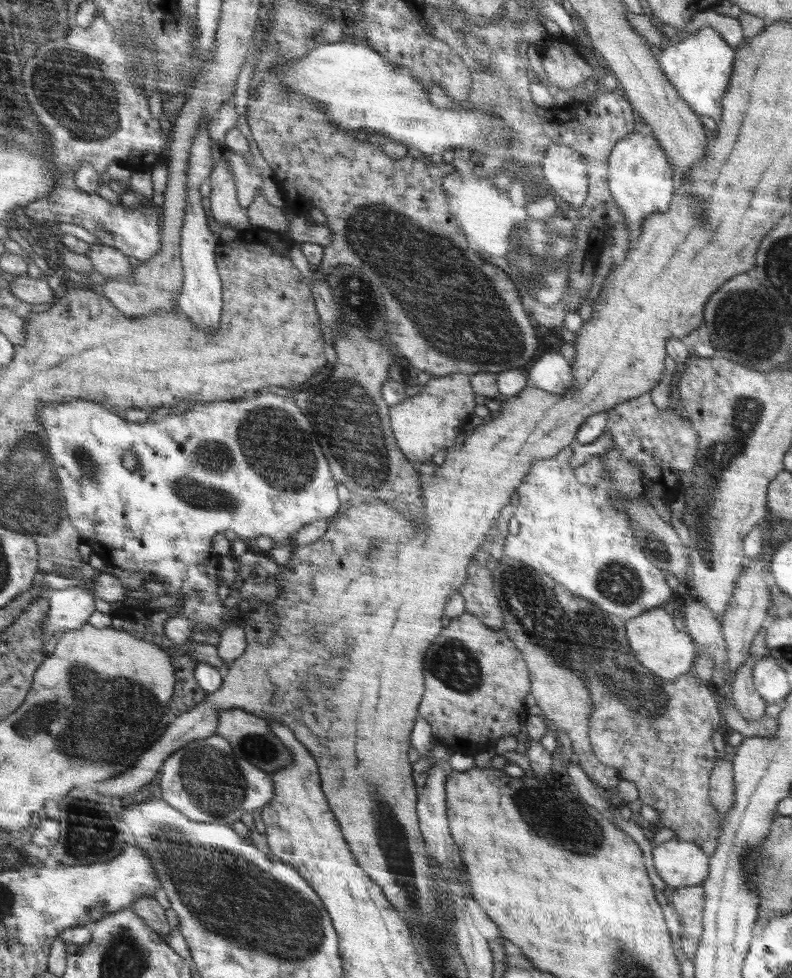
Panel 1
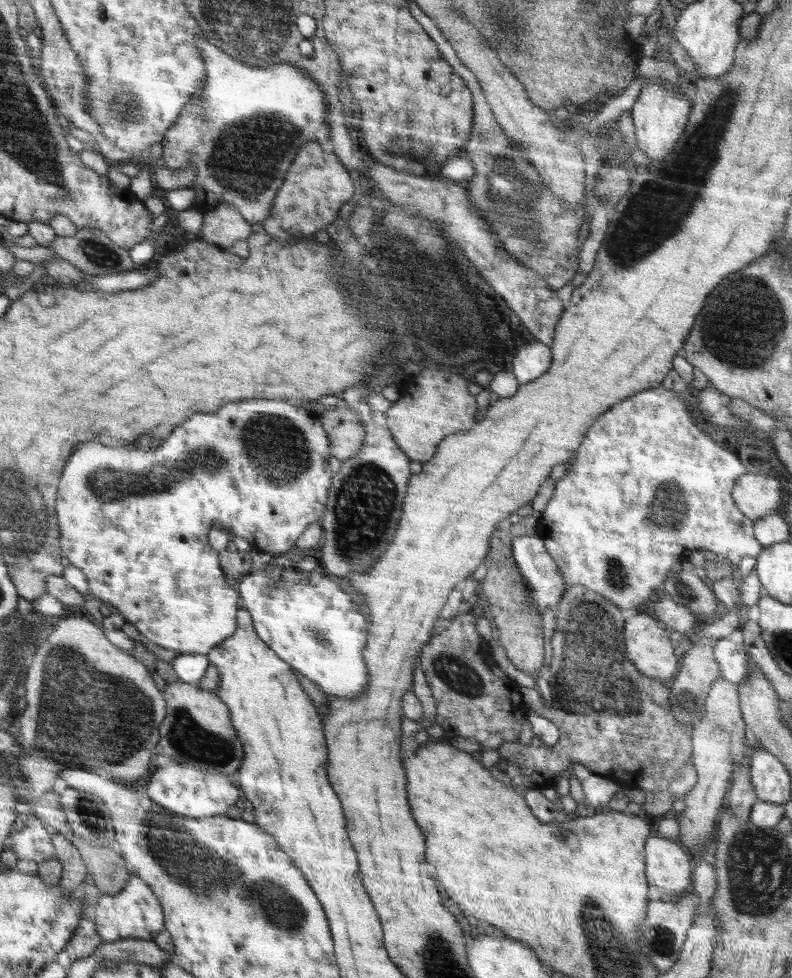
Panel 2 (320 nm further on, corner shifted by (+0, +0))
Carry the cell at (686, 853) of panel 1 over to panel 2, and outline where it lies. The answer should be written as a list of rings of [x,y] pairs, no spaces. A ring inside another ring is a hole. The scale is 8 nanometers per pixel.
[[[650,837],[646,843],[646,876],[664,894],[690,888],[692,866],[686,852],[672,839]]]

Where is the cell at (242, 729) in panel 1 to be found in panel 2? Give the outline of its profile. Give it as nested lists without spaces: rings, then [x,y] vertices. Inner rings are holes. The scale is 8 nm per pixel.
[[[181,682],[174,683],[165,691],[168,715],[161,724],[161,742],[158,754],[182,764],[200,765],[214,772],[236,774],[245,758],[244,745],[233,728],[233,712],[218,694],[196,685]]]

